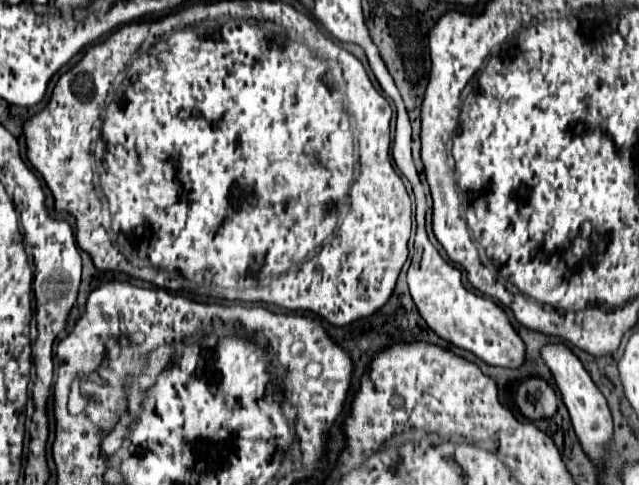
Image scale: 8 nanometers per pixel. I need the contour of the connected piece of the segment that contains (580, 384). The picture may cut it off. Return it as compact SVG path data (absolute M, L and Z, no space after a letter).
M546 343L540 347L540 357L554 375L554 381L560 389L562 401L570 413L574 431L576 431L580 443L584 445L584 451L590 455L590 459L594 463L600 463L602 453L604 453L604 445L612 439L612 415L610 415L610 409L606 405L604 395L598 391L598 387L594 385L592 377L588 375L588 371L580 363L580 359L566 345Z

